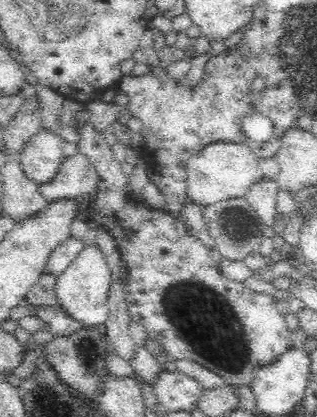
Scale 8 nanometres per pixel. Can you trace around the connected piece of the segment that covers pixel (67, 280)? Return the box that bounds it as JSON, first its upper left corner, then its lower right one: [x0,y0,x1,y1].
[53,244,110,328]

